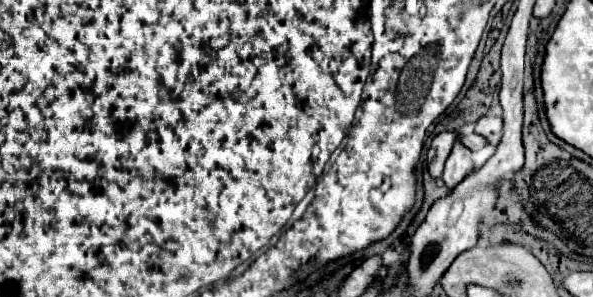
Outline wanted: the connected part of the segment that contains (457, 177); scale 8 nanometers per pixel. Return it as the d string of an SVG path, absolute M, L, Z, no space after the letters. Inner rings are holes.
M455 143L453 153L449 155L443 171L443 181L447 189L457 187L469 173L473 171L473 161L471 161L471 151L463 147L461 143Z

